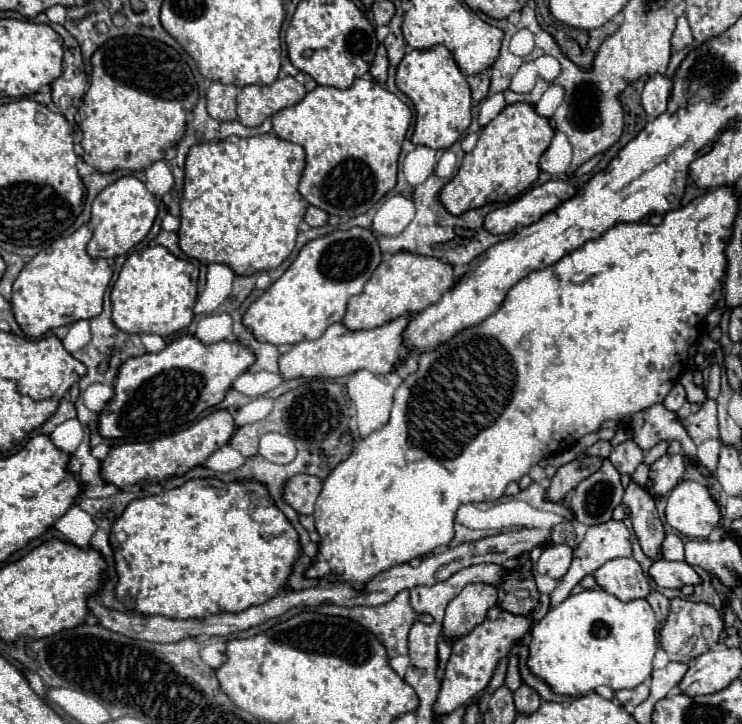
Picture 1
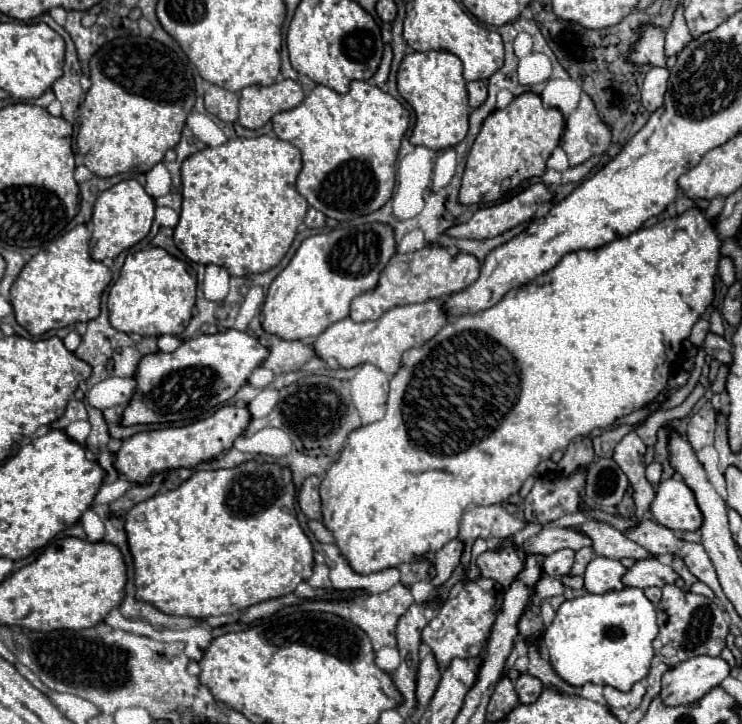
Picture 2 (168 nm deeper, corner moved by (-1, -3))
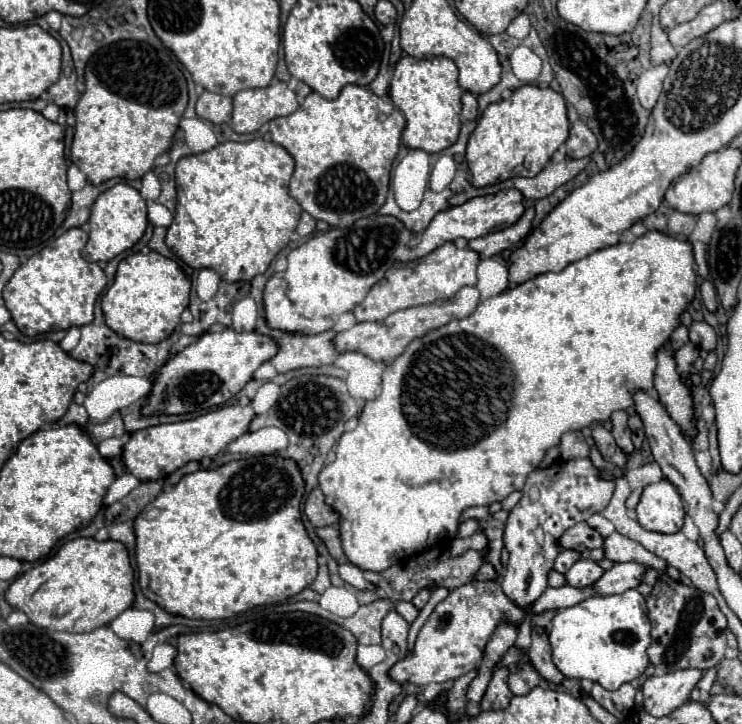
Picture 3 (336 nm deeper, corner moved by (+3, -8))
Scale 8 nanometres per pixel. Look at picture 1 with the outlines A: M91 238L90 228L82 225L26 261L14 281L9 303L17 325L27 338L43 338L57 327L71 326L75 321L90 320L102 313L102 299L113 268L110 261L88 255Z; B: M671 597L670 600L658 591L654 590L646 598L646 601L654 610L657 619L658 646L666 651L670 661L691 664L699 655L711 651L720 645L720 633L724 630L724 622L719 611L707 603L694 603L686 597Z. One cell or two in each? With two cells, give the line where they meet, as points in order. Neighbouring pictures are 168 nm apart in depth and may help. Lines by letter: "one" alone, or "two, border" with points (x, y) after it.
A: one
B: two, border (670, 600), (669, 613), (659, 631), (658, 638)

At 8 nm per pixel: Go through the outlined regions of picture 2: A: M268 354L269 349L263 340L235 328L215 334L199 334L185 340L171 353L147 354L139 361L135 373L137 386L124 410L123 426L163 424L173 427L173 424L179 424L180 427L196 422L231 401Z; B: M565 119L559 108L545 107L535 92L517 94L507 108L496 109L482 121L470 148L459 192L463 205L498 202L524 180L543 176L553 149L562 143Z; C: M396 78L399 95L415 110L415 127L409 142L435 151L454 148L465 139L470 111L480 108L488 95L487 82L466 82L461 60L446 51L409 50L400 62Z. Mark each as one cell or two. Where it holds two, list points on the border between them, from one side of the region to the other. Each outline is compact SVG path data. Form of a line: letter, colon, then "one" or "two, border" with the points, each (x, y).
A: one
B: one
C: two, border (467, 82), (465, 85), (467, 103), (471, 109)

